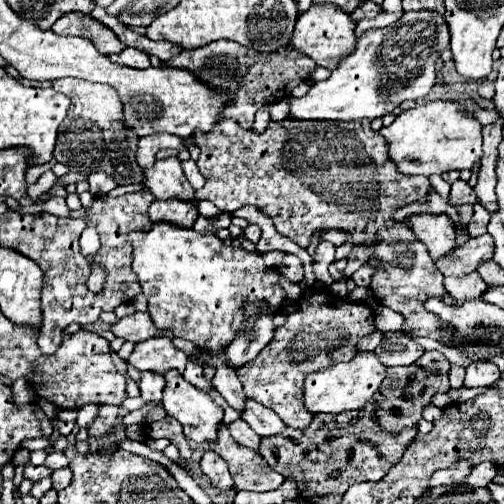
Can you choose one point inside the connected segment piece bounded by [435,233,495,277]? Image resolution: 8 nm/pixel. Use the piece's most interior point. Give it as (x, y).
(466, 258)

